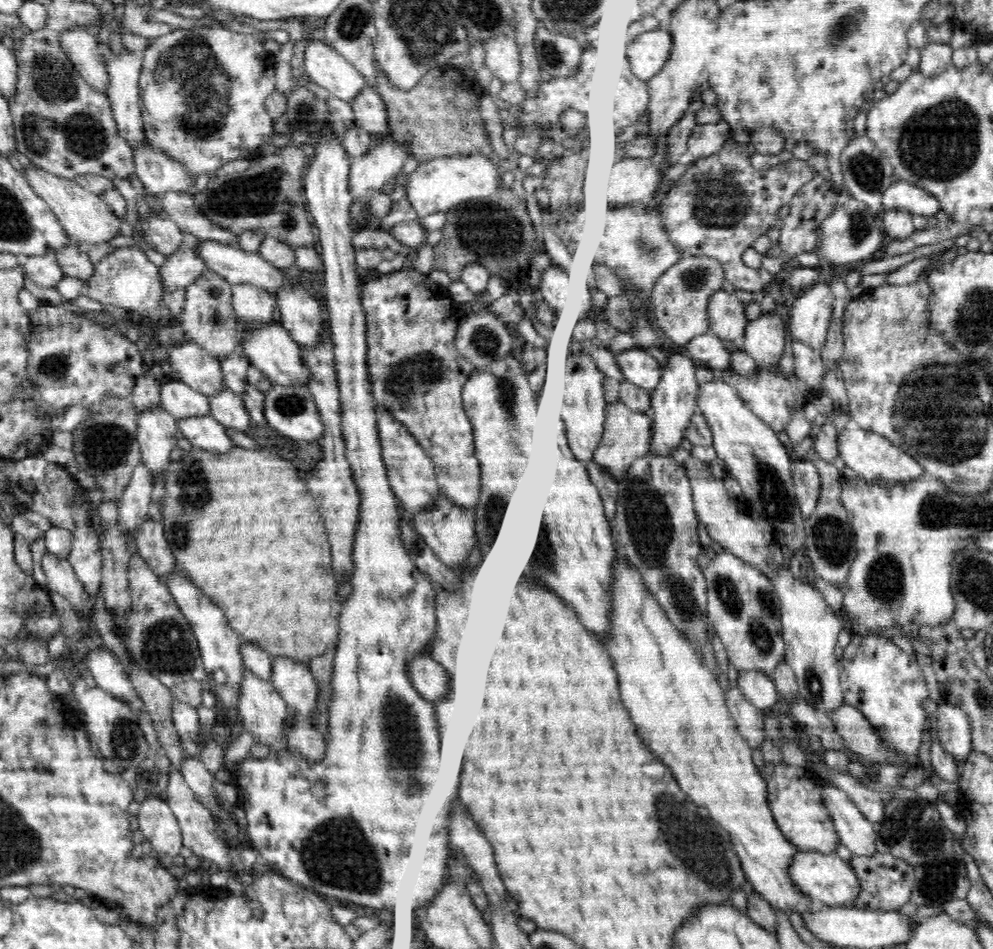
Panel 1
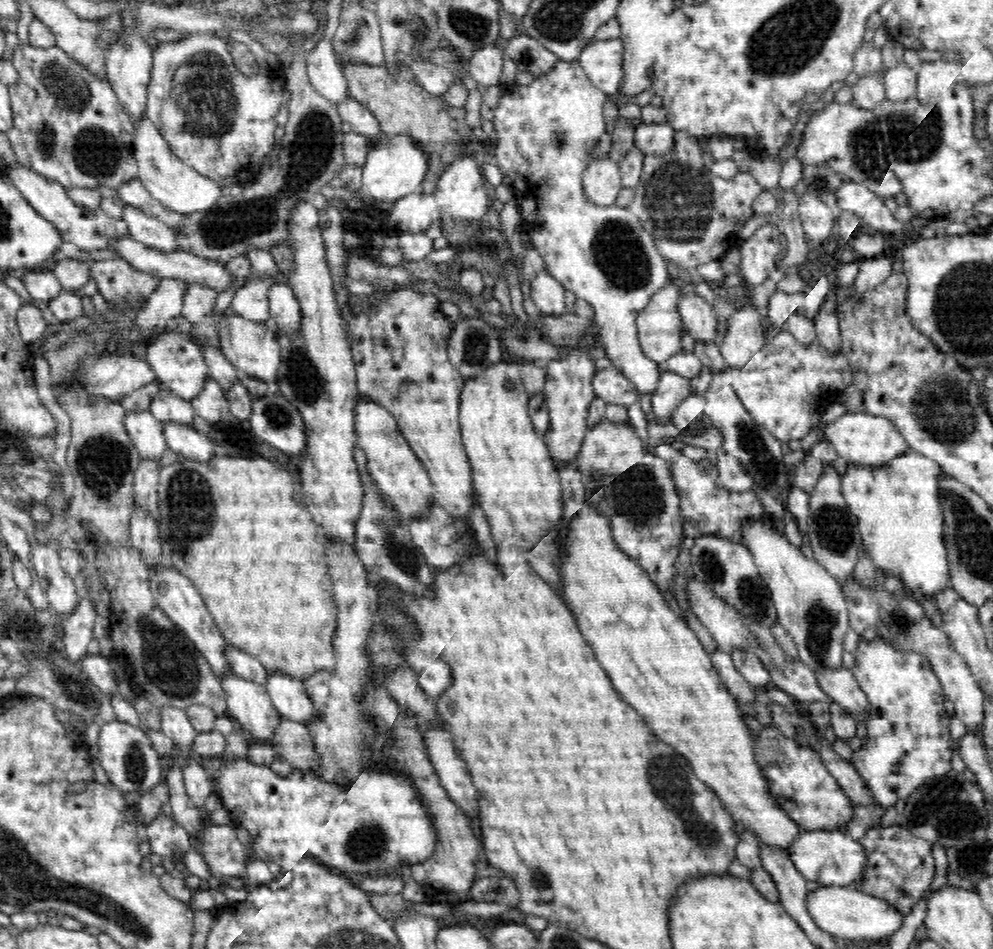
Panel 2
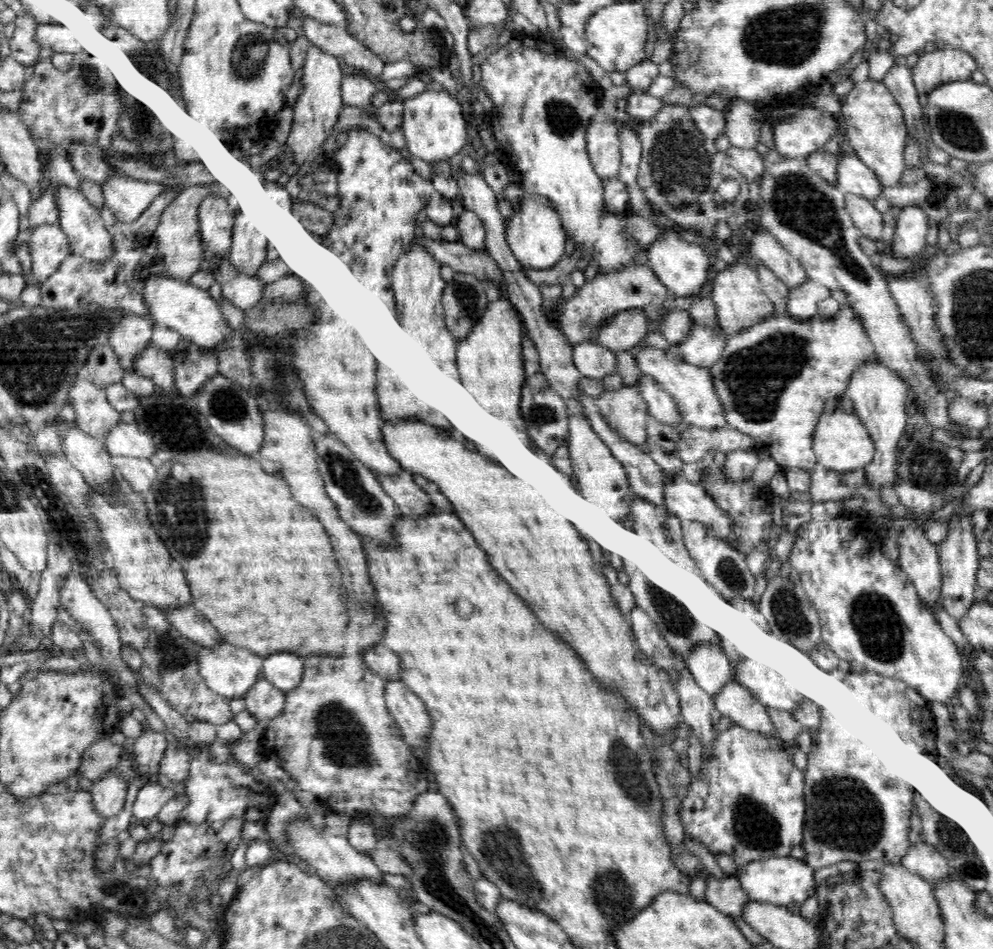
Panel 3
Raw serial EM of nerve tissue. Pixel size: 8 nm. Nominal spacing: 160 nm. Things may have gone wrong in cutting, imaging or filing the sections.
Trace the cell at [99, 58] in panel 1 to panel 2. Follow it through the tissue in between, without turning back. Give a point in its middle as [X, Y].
[77, 37]

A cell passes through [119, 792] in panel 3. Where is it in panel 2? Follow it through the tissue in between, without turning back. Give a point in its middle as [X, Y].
[131, 765]

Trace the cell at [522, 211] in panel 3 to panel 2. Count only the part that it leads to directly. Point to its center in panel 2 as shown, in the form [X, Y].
[550, 298]

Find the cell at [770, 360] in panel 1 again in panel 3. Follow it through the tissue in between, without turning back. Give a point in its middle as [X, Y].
[740, 301]

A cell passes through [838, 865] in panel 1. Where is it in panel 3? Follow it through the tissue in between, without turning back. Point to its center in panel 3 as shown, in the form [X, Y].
[782, 881]

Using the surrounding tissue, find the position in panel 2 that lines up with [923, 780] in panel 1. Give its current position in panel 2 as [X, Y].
[946, 760]

